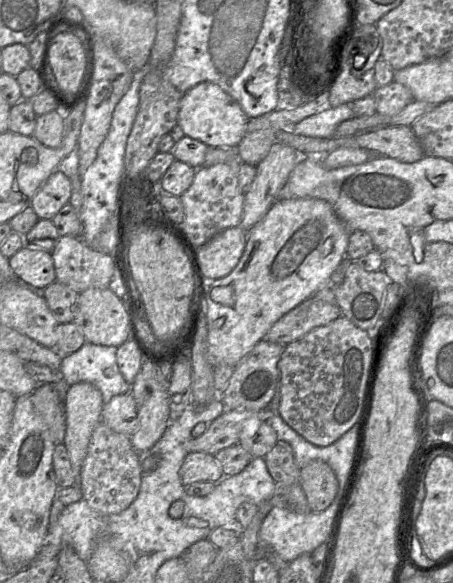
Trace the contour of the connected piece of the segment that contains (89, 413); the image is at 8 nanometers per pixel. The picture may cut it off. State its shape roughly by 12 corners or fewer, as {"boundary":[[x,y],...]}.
{"boundary":[[88,382],[65,392],[63,444],[80,484],[92,432],[101,422],[101,392]]}

